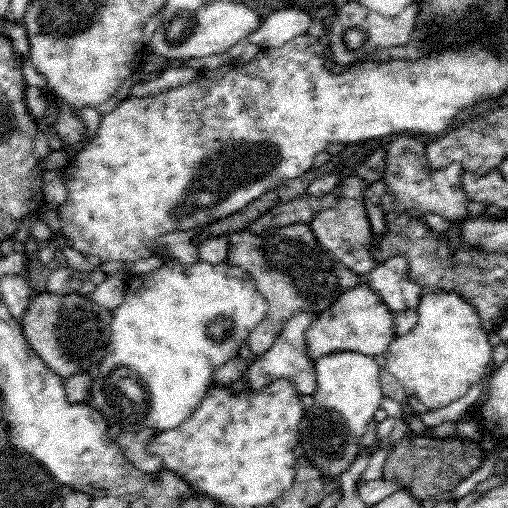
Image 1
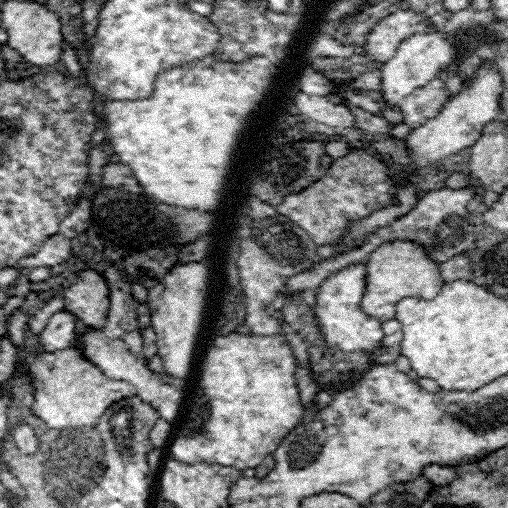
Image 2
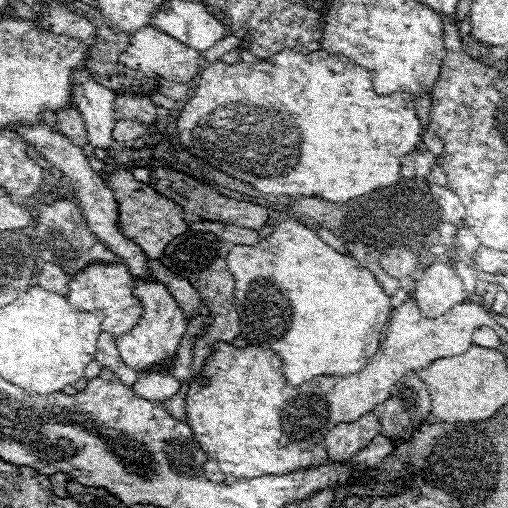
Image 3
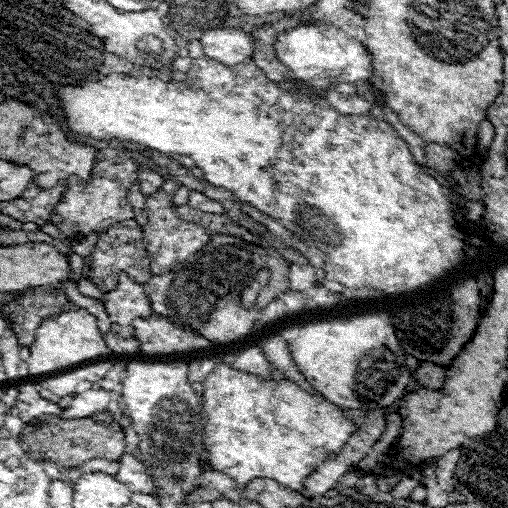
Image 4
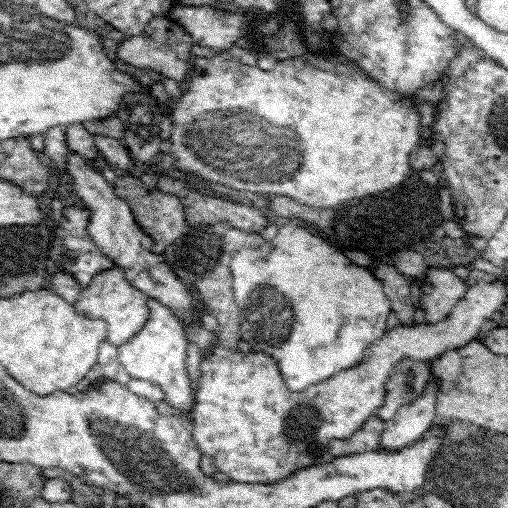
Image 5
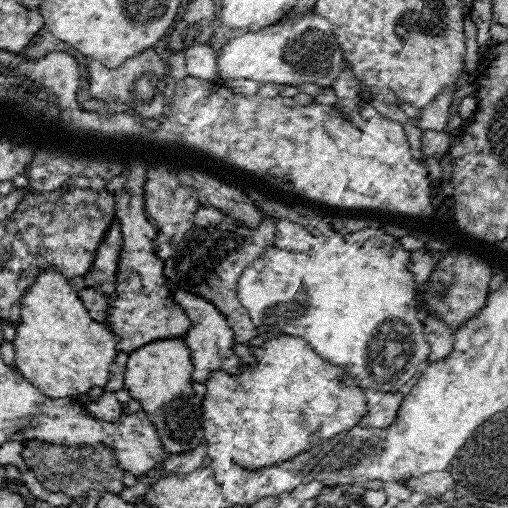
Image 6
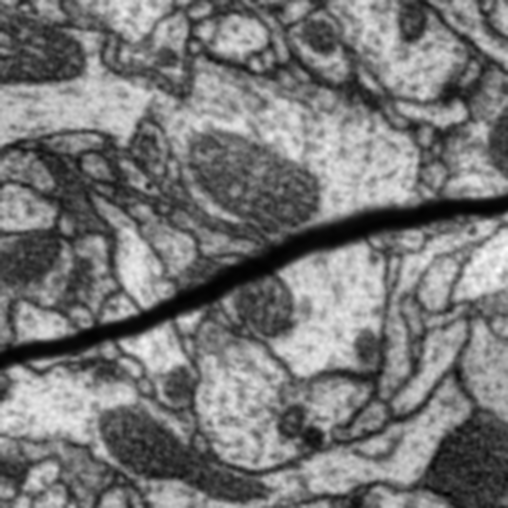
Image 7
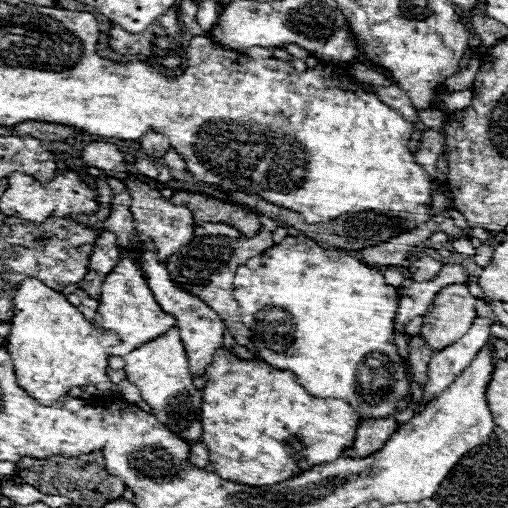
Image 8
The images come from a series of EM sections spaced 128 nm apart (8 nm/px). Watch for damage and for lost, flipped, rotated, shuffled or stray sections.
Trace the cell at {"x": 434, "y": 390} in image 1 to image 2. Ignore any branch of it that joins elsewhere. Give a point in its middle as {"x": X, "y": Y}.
{"x": 466, "y": 337}

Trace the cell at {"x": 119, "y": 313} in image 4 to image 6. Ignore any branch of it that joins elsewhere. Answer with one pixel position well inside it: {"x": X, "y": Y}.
{"x": 104, "y": 276}

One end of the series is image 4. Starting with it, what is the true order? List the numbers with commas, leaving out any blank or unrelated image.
4, 1, 6, 8, 7, 5, 3, 2

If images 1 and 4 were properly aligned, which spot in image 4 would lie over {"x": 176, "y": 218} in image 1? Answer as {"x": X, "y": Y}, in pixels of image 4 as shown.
{"x": 336, "y": 241}

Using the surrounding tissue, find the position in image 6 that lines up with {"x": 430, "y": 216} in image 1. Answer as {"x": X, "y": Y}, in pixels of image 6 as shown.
{"x": 84, "y": 186}

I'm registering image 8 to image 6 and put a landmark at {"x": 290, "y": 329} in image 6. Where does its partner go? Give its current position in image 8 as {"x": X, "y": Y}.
{"x": 280, "y": 361}

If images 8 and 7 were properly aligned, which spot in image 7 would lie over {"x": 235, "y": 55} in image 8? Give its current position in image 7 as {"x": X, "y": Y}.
{"x": 238, "y": 67}

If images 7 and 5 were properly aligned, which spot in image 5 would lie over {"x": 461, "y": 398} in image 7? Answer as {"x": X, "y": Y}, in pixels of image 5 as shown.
{"x": 465, "y": 414}

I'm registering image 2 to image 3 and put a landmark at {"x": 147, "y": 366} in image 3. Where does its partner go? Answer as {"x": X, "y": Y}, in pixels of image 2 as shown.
{"x": 344, "y": 360}

